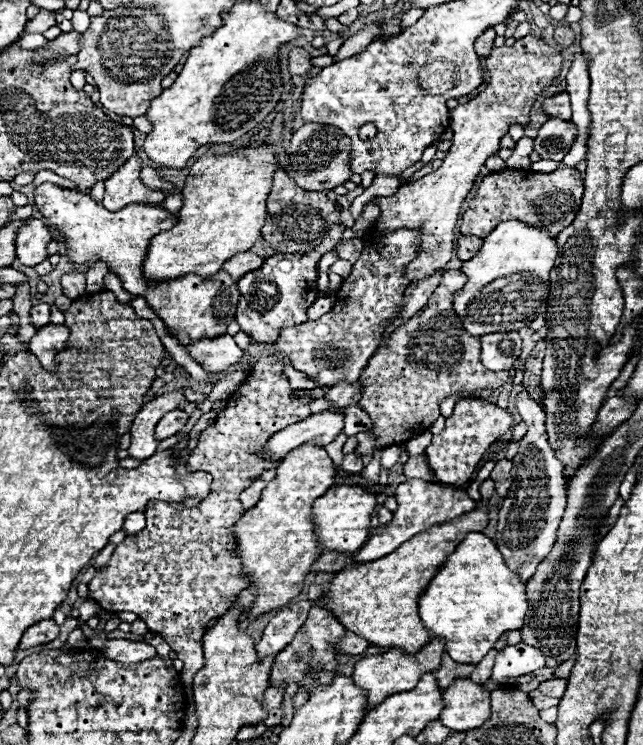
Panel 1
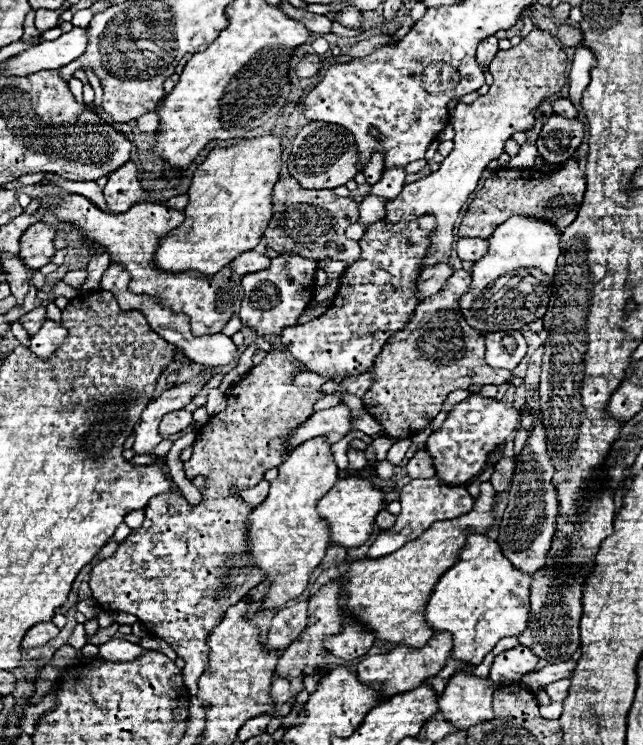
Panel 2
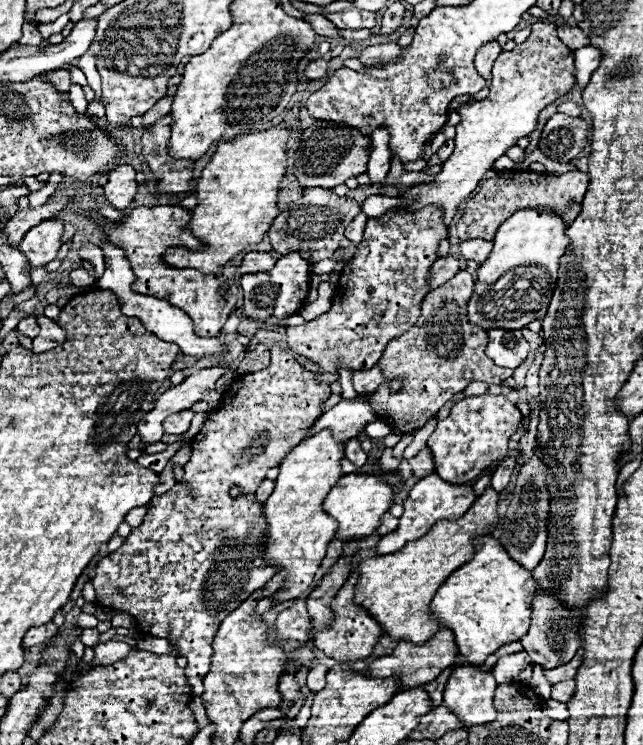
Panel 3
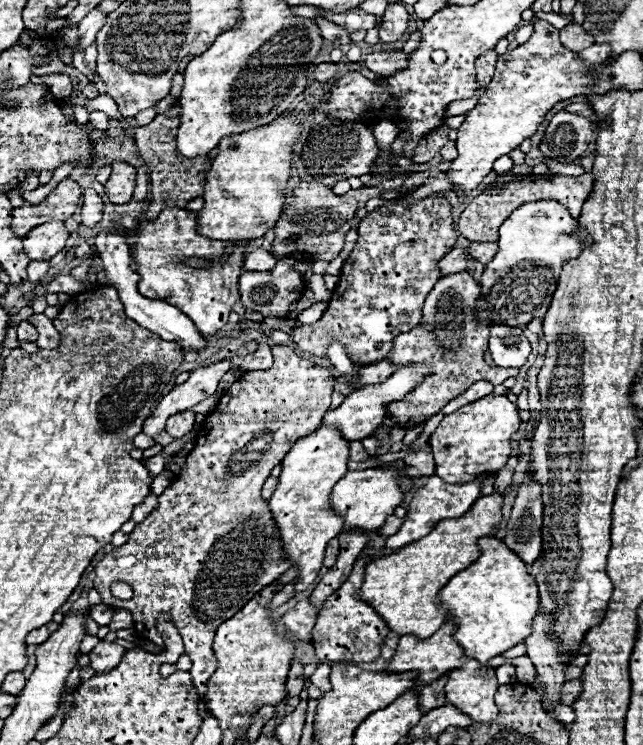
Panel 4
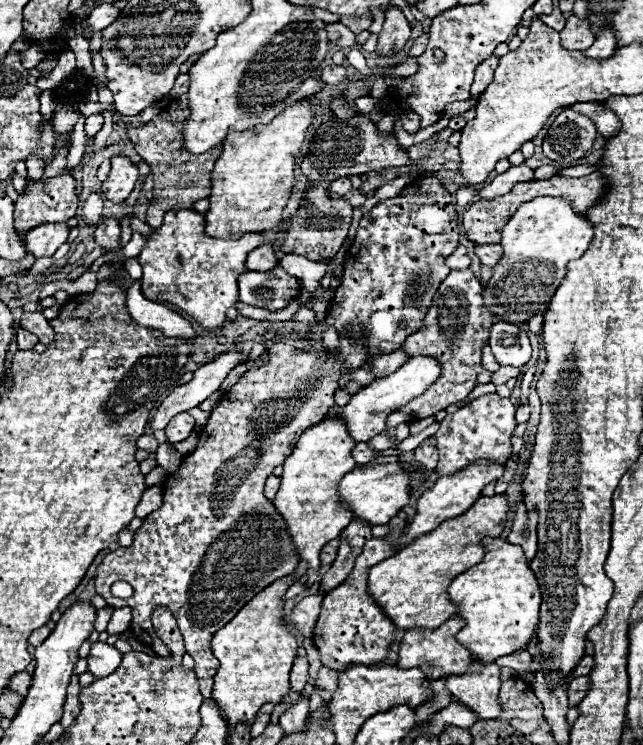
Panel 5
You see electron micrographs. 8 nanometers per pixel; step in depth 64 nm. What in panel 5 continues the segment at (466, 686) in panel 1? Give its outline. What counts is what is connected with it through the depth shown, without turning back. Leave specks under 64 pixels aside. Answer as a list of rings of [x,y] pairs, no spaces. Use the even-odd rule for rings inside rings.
[[[474,660],[466,674],[446,678],[450,694],[482,720],[490,720],[500,714],[500,684],[500,666],[480,660]]]

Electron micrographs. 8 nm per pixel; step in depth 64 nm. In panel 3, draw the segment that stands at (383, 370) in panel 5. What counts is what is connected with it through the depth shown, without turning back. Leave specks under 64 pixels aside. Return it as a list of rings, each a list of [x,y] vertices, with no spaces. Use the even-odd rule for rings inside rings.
[[[378,364],[370,370],[354,372],[354,376],[352,376],[352,384],[354,384],[356,392],[362,392],[362,394],[374,392],[374,388],[378,388],[378,384],[382,384],[382,380],[386,380],[386,376],[382,376],[382,368],[378,368]]]

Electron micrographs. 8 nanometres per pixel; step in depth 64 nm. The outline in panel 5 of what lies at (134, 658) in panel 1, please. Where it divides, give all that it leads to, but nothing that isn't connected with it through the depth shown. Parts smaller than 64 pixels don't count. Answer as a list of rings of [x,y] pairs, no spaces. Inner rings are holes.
[[[96,642],[92,644],[86,660],[88,660],[88,672],[94,678],[104,678],[118,668],[120,650],[116,650],[114,646],[108,646],[106,642]]]

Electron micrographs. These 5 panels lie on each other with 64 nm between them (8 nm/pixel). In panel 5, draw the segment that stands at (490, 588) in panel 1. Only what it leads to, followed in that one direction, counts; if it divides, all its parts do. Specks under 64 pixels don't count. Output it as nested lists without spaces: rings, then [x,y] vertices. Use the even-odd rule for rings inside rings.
[[[484,538],[482,546],[486,548],[484,560],[456,576],[448,592],[452,602],[458,604],[458,616],[466,620],[466,628],[458,632],[456,640],[478,660],[496,662],[530,644],[538,624],[540,586],[522,548],[502,538]]]

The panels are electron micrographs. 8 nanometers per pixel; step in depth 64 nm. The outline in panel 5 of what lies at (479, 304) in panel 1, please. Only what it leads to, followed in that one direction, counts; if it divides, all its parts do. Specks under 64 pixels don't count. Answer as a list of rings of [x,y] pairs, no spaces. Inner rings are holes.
[[[538,196],[518,208],[518,212],[512,216],[512,220],[502,230],[502,248],[504,256],[494,266],[494,276],[488,282],[484,290],[484,304],[494,314],[494,320],[506,320],[506,322],[526,322],[536,314],[544,314],[554,292],[564,280],[566,264],[570,260],[576,260],[582,256],[592,240],[594,228],[590,222],[586,222],[582,212],[574,212],[570,200],[562,196]]]

